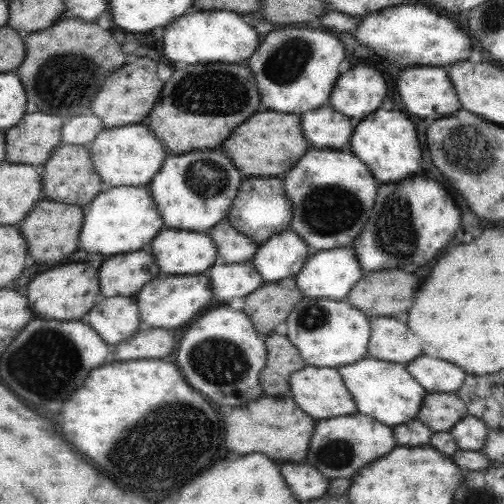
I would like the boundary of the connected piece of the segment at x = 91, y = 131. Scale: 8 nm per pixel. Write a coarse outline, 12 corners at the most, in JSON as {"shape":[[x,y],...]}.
{"shape":[[91,112],[70,116],[61,144],[89,146],[104,126]]}

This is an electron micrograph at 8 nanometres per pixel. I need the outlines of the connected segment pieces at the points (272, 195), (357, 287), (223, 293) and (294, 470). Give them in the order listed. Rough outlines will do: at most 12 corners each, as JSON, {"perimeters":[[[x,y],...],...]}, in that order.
{"perimeters":[[[277,178],[239,181],[225,222],[261,245],[288,228]],[[370,271],[345,301],[369,318],[411,306],[419,278]],[[213,263],[211,305],[245,297],[263,283],[249,263]],[[304,463],[278,469],[295,500],[326,494],[329,478]]]}

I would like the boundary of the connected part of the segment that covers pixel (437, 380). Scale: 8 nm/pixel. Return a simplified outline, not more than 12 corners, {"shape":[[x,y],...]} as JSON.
{"shape":[[419,355],[407,372],[426,393],[454,393],[465,373]]}

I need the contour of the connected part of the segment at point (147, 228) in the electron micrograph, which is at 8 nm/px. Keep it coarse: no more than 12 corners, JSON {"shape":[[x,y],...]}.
{"shape":[[145,185],[111,186],[82,207],[79,246],[141,249],[163,229]]}

